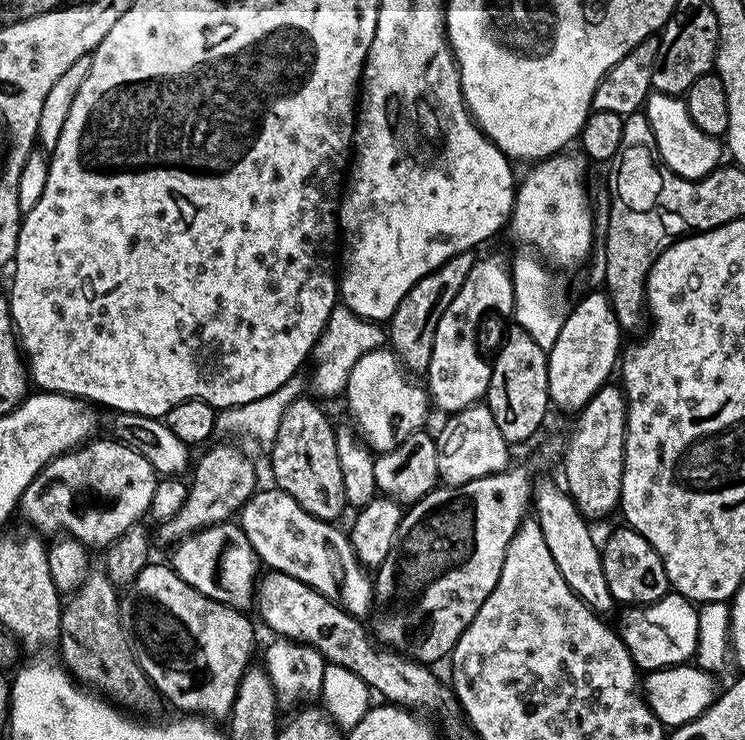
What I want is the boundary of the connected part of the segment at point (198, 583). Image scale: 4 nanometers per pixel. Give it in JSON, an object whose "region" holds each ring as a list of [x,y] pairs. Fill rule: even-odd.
{"region":[[[225,522],[203,528],[201,532],[184,537],[173,548],[176,549],[172,552],[170,567],[187,584],[194,586],[194,590],[232,608],[248,610],[253,607],[262,564],[239,523]]]}

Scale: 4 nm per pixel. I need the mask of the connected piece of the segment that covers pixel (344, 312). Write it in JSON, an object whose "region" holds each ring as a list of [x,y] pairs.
{"region":[[[337,306],[330,314],[315,348],[312,349],[310,360],[316,365],[313,366],[312,372],[310,371],[311,391],[316,391],[317,397],[336,396],[339,392],[341,395],[348,387],[350,370],[354,362],[358,362],[358,358],[362,358],[367,352],[373,352],[375,348],[381,347],[385,340],[385,333],[379,323],[363,320],[349,308]]]}

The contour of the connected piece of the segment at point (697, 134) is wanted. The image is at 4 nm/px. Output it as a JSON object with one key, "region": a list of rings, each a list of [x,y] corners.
{"region":[[[653,91],[645,100],[642,111],[654,134],[656,155],[671,172],[687,180],[700,180],[703,176],[709,176],[715,168],[721,167],[721,141],[710,134],[702,134],[702,130],[694,126],[694,118],[690,118],[690,110],[686,110],[681,97]]]}

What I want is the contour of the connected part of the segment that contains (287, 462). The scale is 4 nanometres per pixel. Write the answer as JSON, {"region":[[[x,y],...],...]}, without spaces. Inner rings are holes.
{"region":[[[303,396],[289,404],[280,422],[277,438],[270,448],[272,453],[273,483],[290,494],[301,508],[319,520],[336,522],[346,509],[344,487],[342,486],[342,470],[338,461],[338,450],[335,425],[329,421],[325,412],[316,404],[315,399],[310,400]]]}

